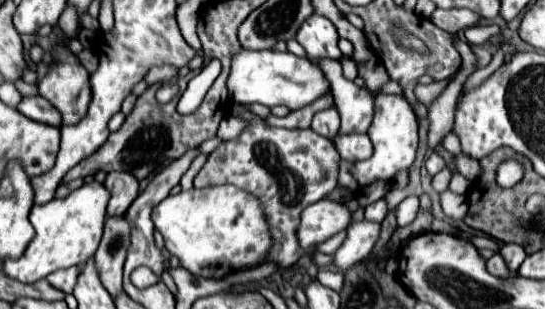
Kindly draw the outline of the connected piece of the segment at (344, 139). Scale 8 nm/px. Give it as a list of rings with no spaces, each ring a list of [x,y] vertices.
[[[338,133],[334,139],[334,145],[342,159],[346,161],[362,161],[372,155],[372,141],[366,133]]]

